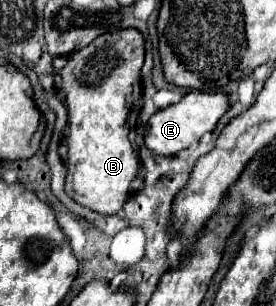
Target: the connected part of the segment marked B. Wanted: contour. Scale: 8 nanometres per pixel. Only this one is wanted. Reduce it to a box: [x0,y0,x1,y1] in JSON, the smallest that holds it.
[58,29,144,213]

